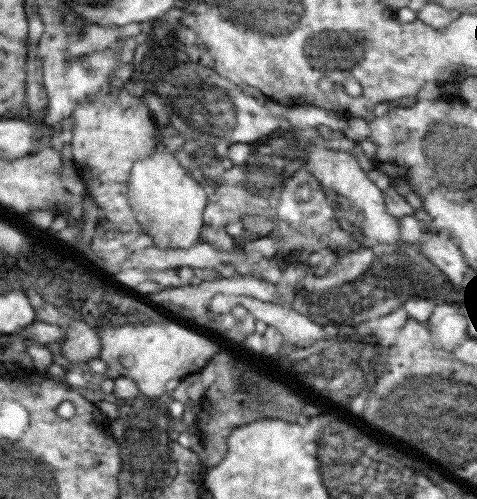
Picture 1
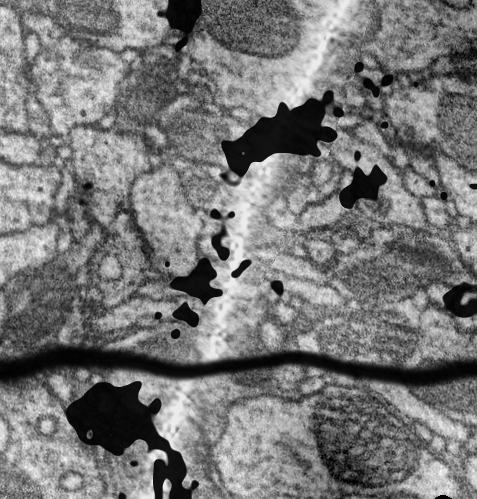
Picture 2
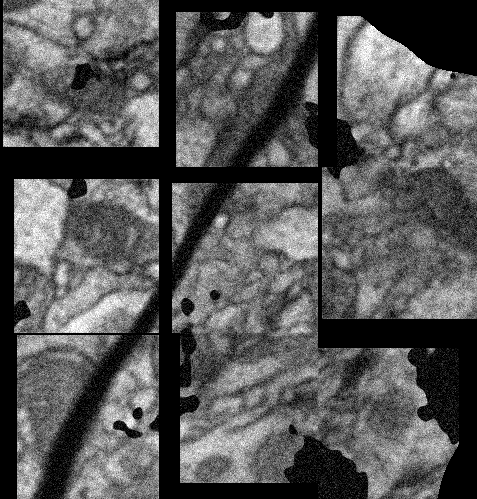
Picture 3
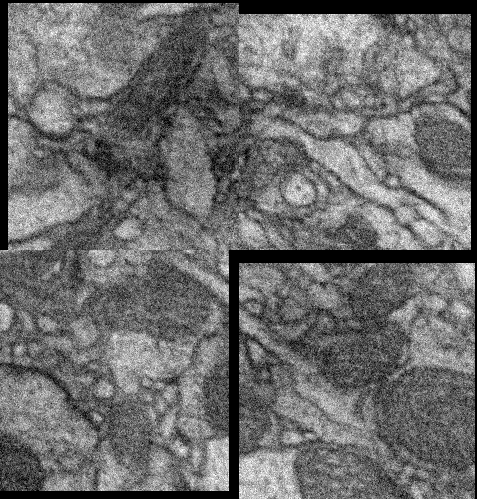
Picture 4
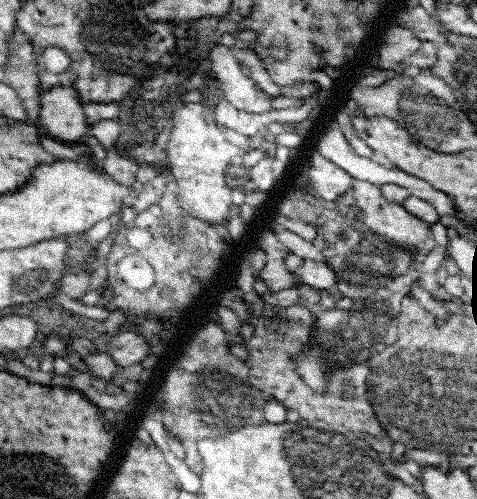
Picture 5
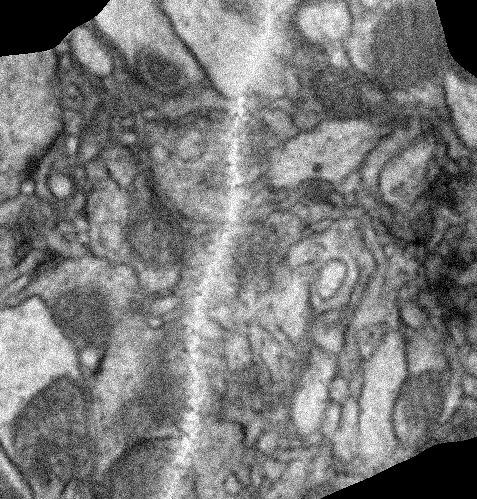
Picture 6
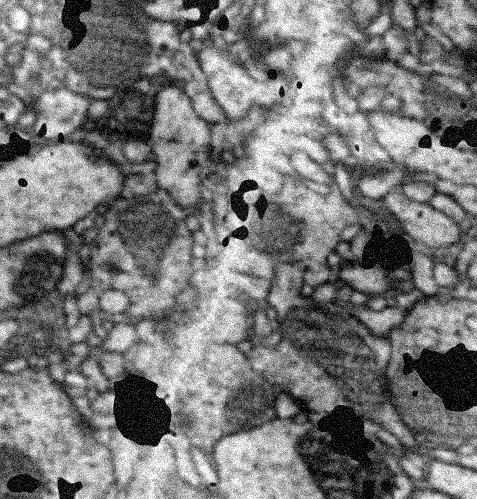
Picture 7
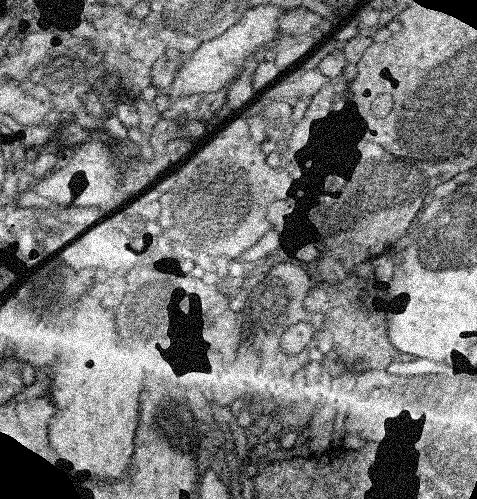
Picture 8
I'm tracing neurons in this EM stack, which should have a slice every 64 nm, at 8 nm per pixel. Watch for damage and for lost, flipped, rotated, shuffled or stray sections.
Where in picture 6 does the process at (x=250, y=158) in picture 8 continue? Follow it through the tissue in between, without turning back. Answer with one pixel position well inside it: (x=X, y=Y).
(x=271, y=293)

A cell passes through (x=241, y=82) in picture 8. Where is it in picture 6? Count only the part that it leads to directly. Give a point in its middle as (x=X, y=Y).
(x=330, y=339)

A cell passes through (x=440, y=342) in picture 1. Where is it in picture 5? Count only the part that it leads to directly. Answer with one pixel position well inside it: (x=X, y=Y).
(x=454, y=286)

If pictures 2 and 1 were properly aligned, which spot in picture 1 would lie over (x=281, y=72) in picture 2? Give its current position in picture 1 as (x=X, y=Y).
(x=282, y=49)

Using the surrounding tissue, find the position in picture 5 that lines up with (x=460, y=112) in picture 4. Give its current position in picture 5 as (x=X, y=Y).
(x=444, y=86)

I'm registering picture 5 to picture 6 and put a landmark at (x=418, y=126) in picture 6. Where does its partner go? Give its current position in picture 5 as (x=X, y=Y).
(x=199, y=55)

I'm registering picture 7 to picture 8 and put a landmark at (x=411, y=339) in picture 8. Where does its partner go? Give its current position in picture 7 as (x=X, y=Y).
(x=229, y=457)

